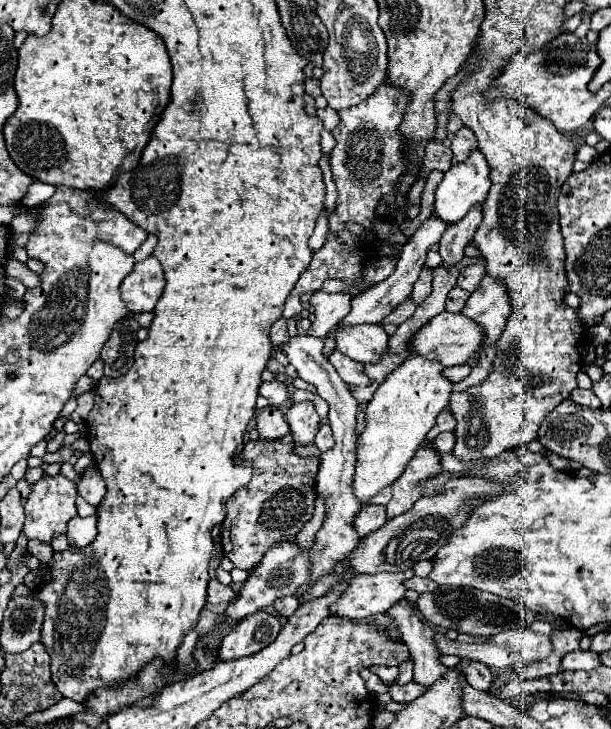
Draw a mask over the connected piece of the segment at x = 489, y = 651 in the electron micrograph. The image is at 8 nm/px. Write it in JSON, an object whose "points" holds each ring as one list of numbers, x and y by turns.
{"points":[[529,628,505,630,505,632,497,634,497,636,493,636,487,644,463,644,463,642,457,642,457,640,449,640,443,632,435,632,435,646,437,646,437,650,441,654,455,654,461,660,469,658,469,660,475,660,475,662,483,662,489,668,493,668,493,666,495,668,507,668,507,666,513,666,519,660,535,662,535,660,541,660,541,658,545,658,545,656,549,656,553,652,549,636,535,634]]}

